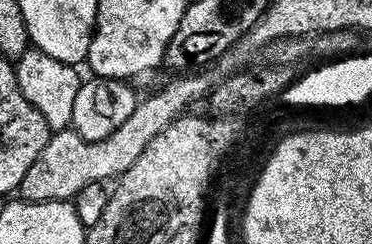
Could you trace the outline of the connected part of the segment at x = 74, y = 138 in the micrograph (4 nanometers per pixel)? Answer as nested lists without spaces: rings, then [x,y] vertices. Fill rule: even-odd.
[[[193,71],[188,75],[176,76],[179,78],[165,86],[164,89],[159,89],[156,93],[149,94],[144,101],[142,98],[136,104],[133,115],[129,115],[129,119],[125,119],[125,123],[121,123],[121,127],[117,131],[113,131],[113,135],[109,135],[100,141],[87,141],[81,134],[75,132],[70,127],[52,132],[51,137],[41,151],[41,155],[37,155],[37,159],[33,159],[33,167],[29,167],[29,171],[25,171],[25,179],[21,179],[17,190],[18,196],[22,200],[32,203],[41,201],[71,201],[81,192],[83,187],[118,179],[125,170],[133,167],[133,163],[137,163],[137,155],[141,155],[141,151],[145,151],[145,147],[149,147],[149,143],[153,143],[153,139],[157,135],[161,135],[161,131],[165,131],[165,127],[169,127],[180,117],[186,110],[183,108],[190,101],[195,101],[198,97],[199,100],[206,98],[207,94],[215,88],[217,77],[207,72],[211,71]]]

